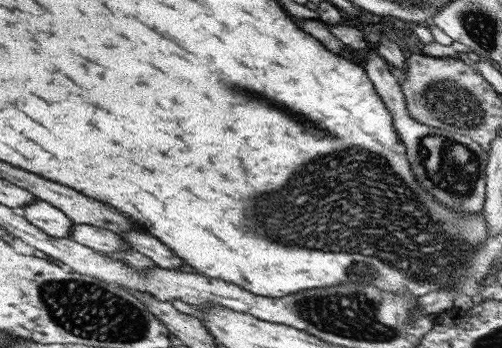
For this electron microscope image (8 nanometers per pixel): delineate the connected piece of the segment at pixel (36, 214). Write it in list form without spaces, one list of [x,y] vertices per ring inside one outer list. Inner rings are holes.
[[[38,198],[24,206],[24,218],[54,238],[70,238],[75,225],[60,209]]]

